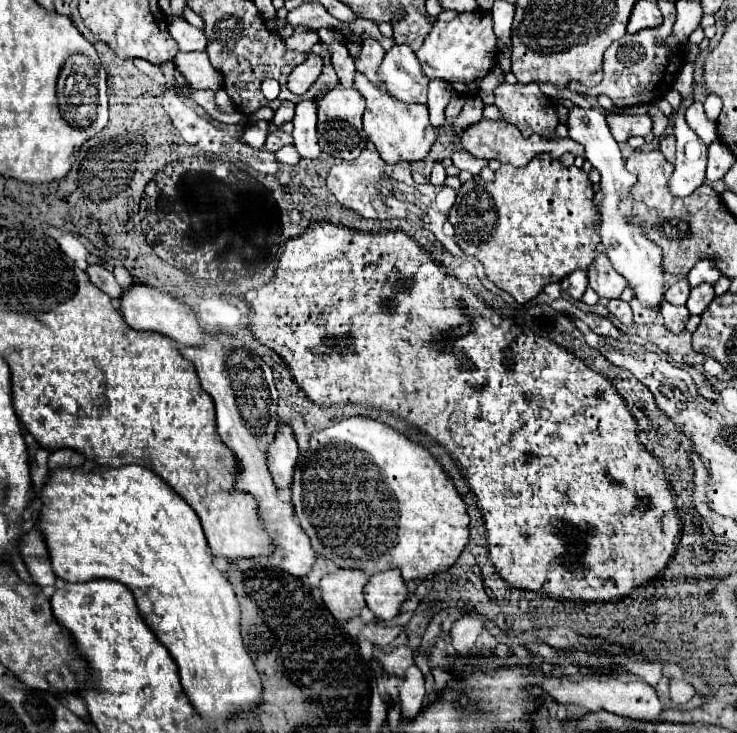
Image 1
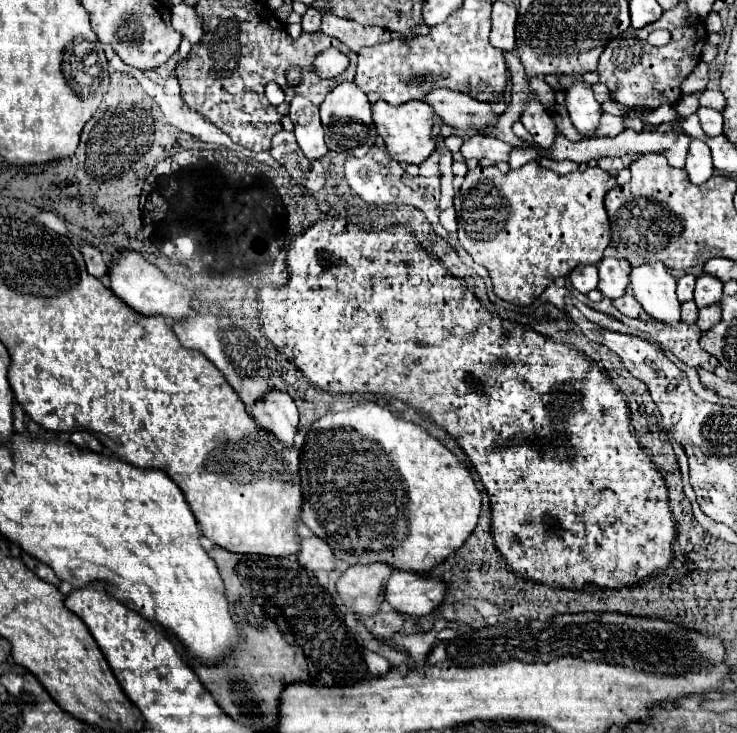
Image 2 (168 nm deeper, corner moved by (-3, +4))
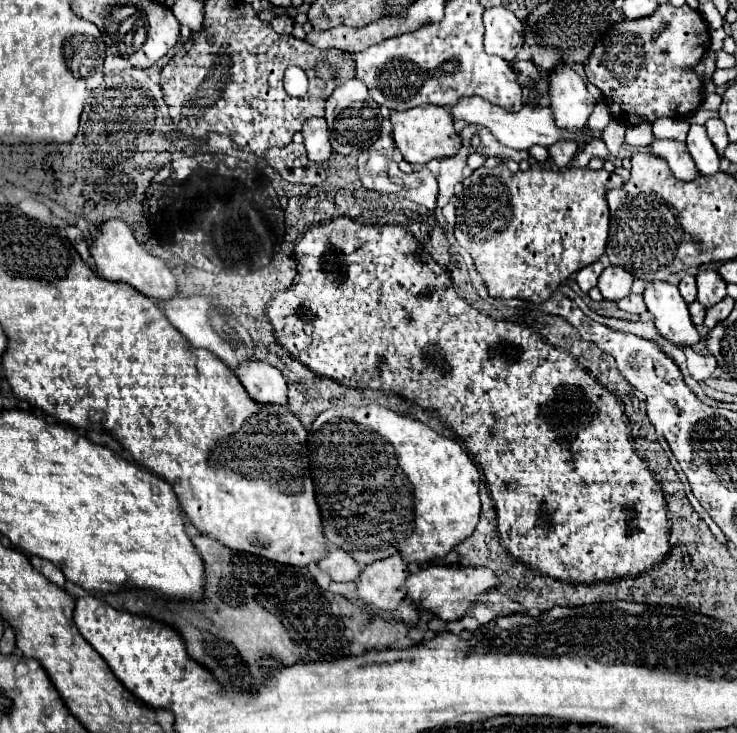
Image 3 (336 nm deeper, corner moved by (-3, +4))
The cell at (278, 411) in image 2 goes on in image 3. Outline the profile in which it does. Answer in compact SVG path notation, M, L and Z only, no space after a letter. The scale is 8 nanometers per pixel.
M262 361L242 363L236 375L248 395L260 405L278 405L288 409L288 385L278 369Z

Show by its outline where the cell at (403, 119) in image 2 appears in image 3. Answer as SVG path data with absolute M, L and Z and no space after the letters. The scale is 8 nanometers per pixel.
M424 105L424 107L414 107L410 111L392 111L390 123L392 123L394 143L400 149L404 161L408 163L426 165L432 159L454 155L460 147L460 137L454 131L454 121L444 107Z

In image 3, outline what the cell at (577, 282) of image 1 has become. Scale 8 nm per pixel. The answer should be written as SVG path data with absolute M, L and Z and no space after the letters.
M596 261L596 263L586 265L584 269L580 269L580 271L576 273L576 283L580 285L580 289L582 289L584 293L588 293L592 287L596 287L602 269L604 269L604 265L602 265L600 261Z

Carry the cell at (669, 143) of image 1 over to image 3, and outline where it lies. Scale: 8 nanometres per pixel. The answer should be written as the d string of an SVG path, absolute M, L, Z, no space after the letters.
M656 139L652 141L652 145L646 147L650 153L654 153L656 157L662 157L672 173L682 179L682 181L690 181L694 177L698 177L698 171L696 171L696 165L692 161L692 157L688 155L688 149L686 149L686 143L682 141L674 141L674 139Z

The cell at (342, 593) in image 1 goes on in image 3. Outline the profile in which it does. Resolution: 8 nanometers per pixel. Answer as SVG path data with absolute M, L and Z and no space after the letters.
M400 555L364 567L356 579L356 597L378 611L394 611L404 599L408 567Z

